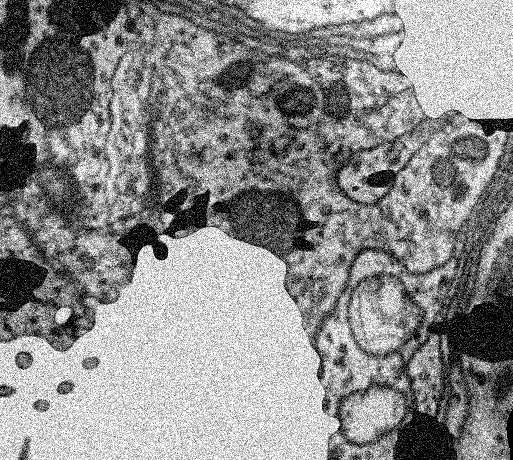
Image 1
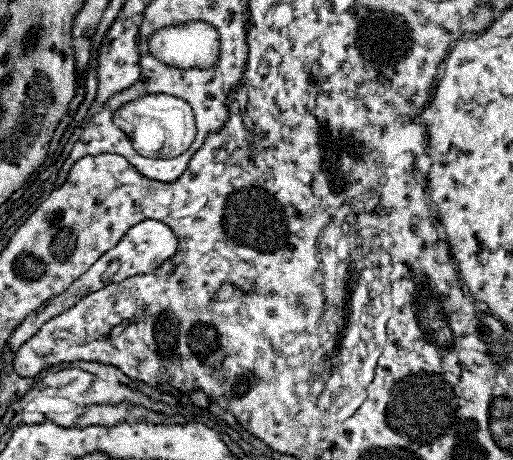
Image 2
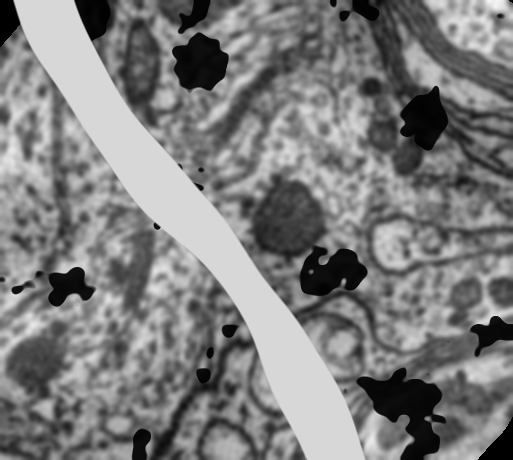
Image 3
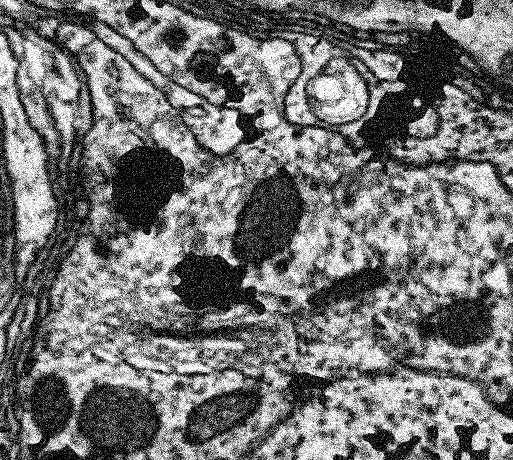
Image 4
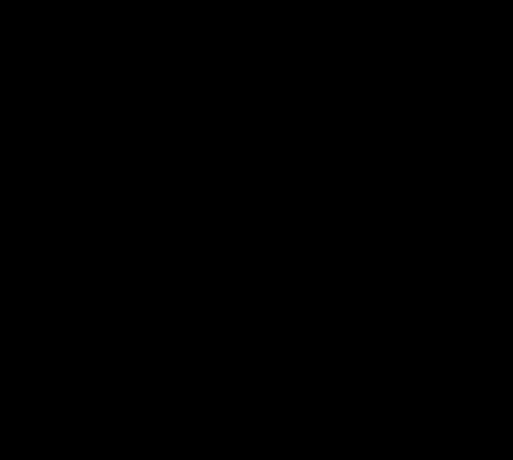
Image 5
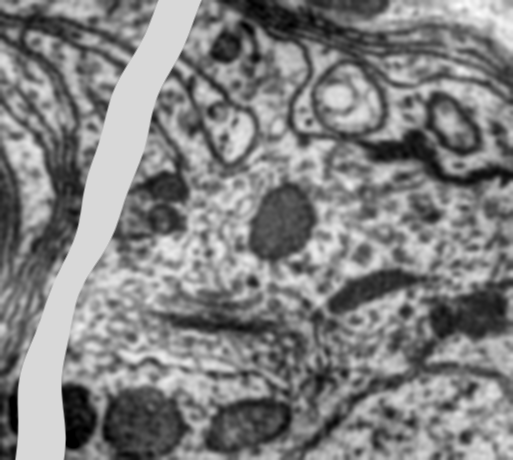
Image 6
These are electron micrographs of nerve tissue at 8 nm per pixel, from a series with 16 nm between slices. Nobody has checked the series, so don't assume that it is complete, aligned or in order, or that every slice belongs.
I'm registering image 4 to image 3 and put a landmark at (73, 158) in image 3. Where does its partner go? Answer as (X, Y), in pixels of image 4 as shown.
(280, 402)

